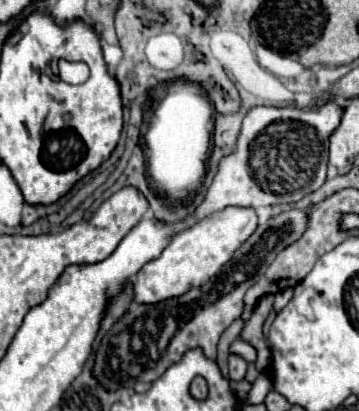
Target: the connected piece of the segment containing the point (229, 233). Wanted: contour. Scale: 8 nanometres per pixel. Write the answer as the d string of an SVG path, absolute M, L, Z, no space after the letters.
M227 207L219 213L209 215L207 219L199 221L195 227L175 235L171 243L165 247L159 259L149 261L137 273L133 287L135 287L135 301L137 303L159 303L169 297L179 297L191 287L199 287L207 283L219 269L233 257L235 249L251 237L257 229L257 213L251 207Z

